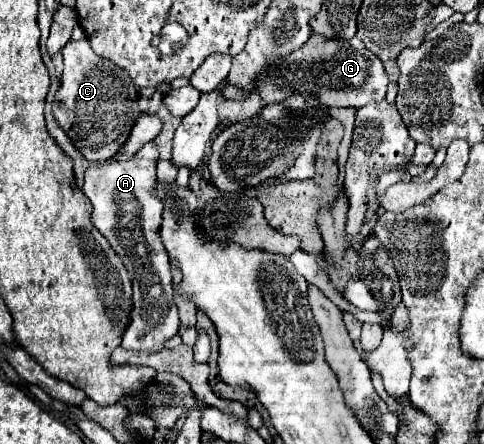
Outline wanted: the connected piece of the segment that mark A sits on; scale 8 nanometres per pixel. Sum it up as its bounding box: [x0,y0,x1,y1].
[83,143,179,353]

